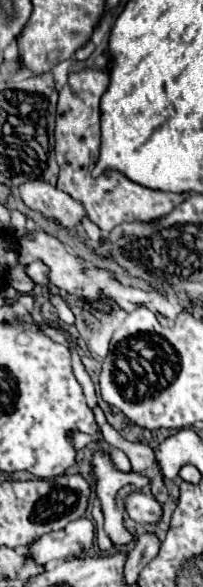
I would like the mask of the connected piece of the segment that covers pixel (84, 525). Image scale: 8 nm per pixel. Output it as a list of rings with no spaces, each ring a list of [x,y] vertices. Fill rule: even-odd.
[[[87,517],[71,521],[67,527],[49,533],[45,539],[35,543],[29,543],[29,555],[37,565],[45,565],[53,559],[67,559],[71,555],[79,555],[81,551],[87,551],[93,545],[95,533],[93,523]],[[41,547],[41,549],[39,549]]]

